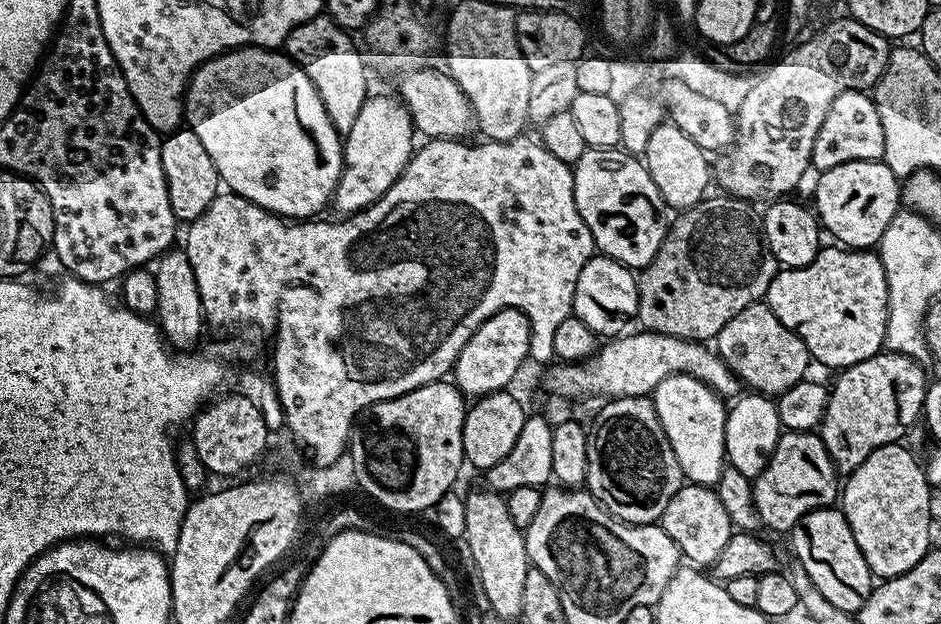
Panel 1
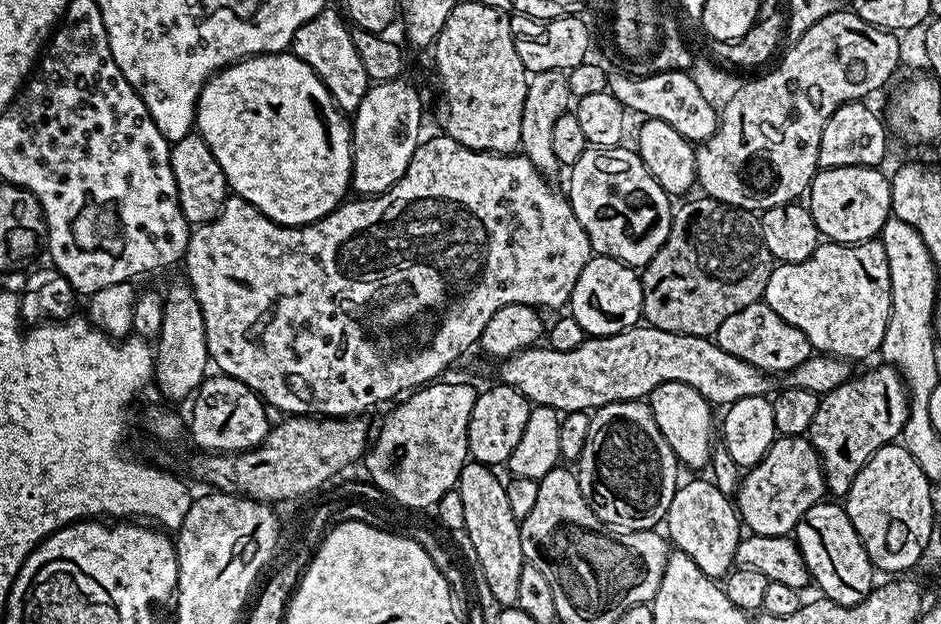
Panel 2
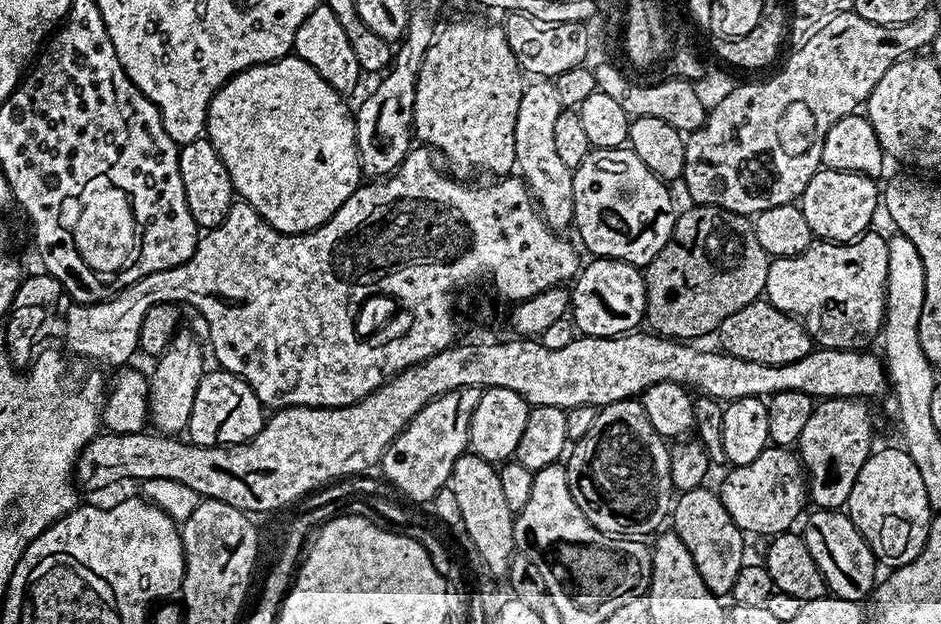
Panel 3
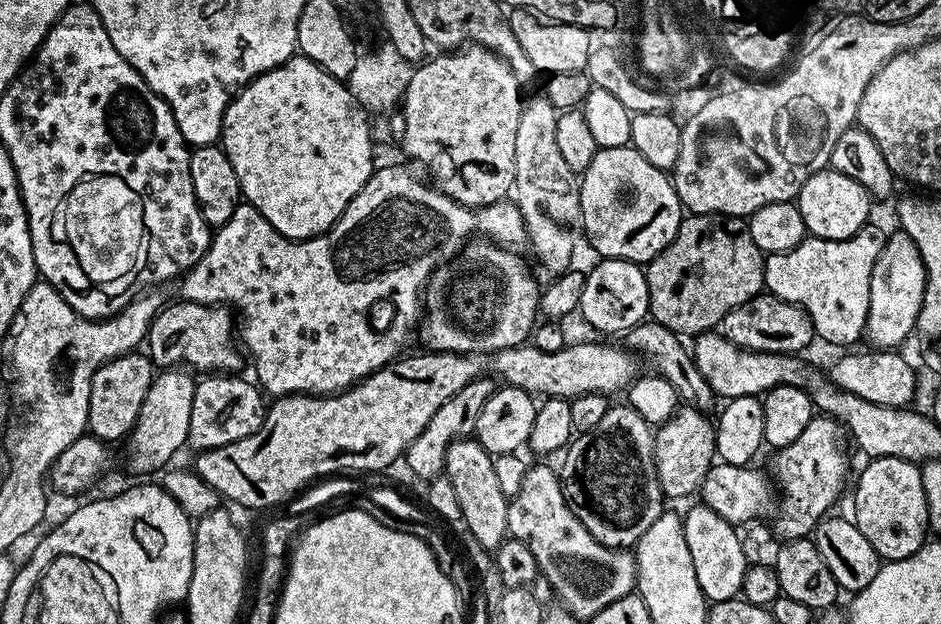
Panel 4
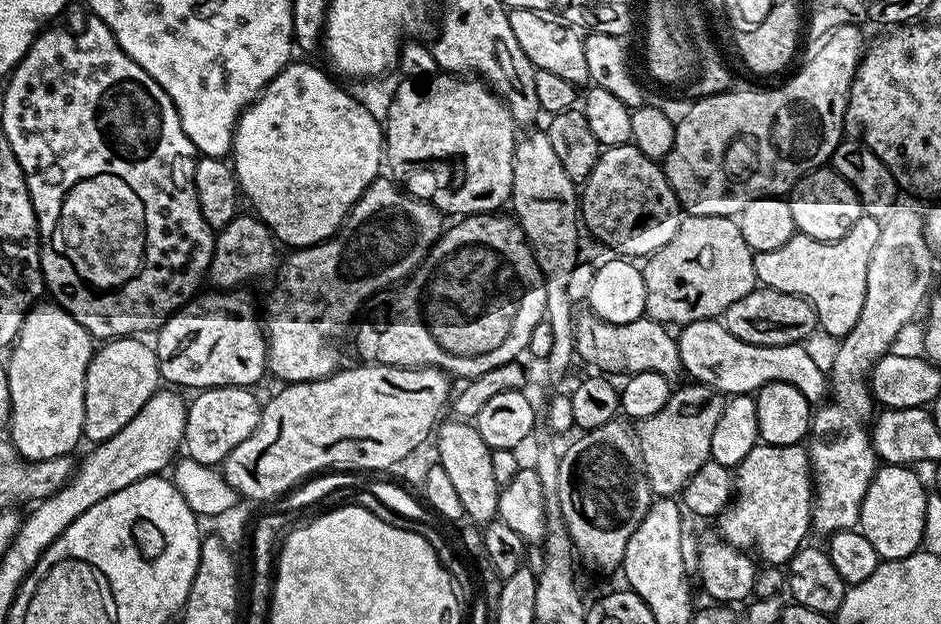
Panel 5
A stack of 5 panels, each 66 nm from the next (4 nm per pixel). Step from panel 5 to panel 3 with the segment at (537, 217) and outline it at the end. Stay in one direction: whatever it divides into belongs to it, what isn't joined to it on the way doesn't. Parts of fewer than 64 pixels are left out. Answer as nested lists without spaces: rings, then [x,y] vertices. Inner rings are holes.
[[[540,78],[529,83],[518,104],[514,128],[517,171],[537,203],[541,215],[553,231],[561,231],[573,223],[573,169],[566,166],[555,149],[555,119],[563,112],[558,90],[553,81]]]

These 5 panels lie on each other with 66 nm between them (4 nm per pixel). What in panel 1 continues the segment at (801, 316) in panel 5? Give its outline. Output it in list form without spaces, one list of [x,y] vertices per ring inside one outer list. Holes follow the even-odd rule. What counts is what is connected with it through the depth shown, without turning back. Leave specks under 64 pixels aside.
[[[764,302],[746,306],[742,314],[734,314],[734,318],[730,318],[714,337],[714,351],[745,389],[769,398],[779,397],[781,392],[790,390],[790,386],[809,375],[810,357],[806,342],[782,326]]]

